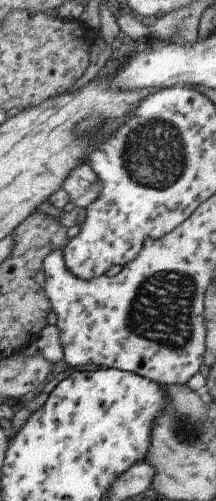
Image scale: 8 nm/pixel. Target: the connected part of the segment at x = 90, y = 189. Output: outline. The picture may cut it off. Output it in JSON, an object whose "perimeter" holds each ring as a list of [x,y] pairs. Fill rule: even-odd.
{"perimeter":[[[88,163],[76,166],[61,185],[61,189],[68,194],[69,202],[84,208],[100,195],[101,187],[98,176]]]}

